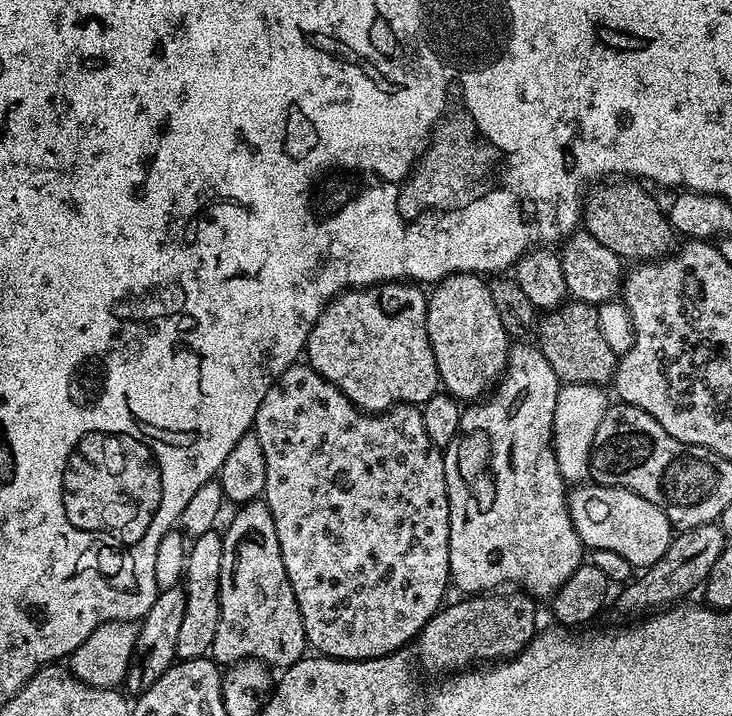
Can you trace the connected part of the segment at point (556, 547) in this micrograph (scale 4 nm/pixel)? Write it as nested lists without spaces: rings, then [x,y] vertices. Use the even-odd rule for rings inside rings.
[[[516,342],[509,347],[508,364],[504,369],[502,379],[497,383],[494,391],[487,398],[479,402],[472,402],[461,411],[458,422],[458,434],[448,447],[443,449],[444,473],[448,487],[448,545],[450,546],[450,566],[448,574],[453,585],[461,588],[464,594],[488,594],[493,590],[503,589],[505,586],[515,586],[533,598],[551,598],[553,594],[578,570],[578,566],[585,559],[586,549],[574,530],[574,522],[568,513],[568,497],[566,495],[566,481],[558,470],[556,455],[552,449],[552,423],[554,422],[554,402],[558,402],[561,390],[560,379],[550,370],[550,362],[540,353],[539,347],[532,348],[528,342]]]

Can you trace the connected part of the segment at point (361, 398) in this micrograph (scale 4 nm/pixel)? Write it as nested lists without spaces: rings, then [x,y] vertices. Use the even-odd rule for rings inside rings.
[[[385,282],[379,286],[342,292],[325,304],[318,322],[314,322],[310,330],[306,345],[307,363],[315,372],[322,374],[322,378],[338,386],[338,390],[342,390],[342,394],[346,394],[350,403],[361,412],[386,412],[396,404],[423,406],[442,388],[426,330],[427,313],[428,296],[425,289],[415,282]]]

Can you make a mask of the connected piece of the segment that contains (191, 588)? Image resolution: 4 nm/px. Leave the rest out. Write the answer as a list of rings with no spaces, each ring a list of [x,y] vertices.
[[[211,530],[191,541],[186,552],[186,563],[182,585],[185,590],[186,608],[182,626],[179,627],[176,660],[193,660],[199,656],[207,657],[212,651],[214,634],[220,621],[220,575],[222,574],[222,536],[219,531]]]

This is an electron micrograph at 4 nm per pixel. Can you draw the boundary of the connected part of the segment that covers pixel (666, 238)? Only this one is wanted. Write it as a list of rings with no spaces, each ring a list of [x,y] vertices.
[[[632,178],[600,182],[587,193],[582,204],[583,231],[598,238],[602,246],[614,250],[614,254],[618,254],[625,261],[652,262],[669,255],[674,248],[674,231],[665,209],[662,206],[660,209],[659,202],[643,187],[647,188]]]

